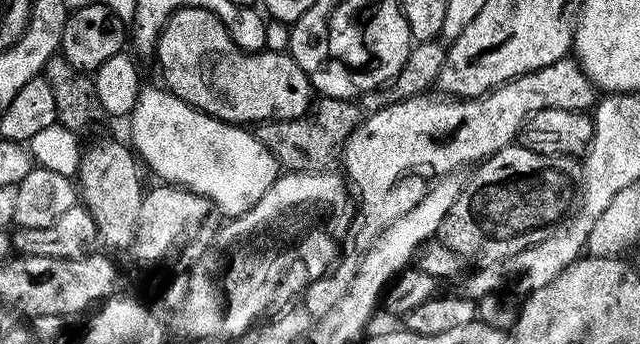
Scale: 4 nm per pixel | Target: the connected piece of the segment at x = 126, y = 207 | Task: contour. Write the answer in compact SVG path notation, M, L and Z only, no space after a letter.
M95 141L88 149L86 146L82 150L79 159L77 193L93 215L98 244L107 251L130 250L145 192L145 184L139 178L140 162L136 154L124 145L119 141Z

